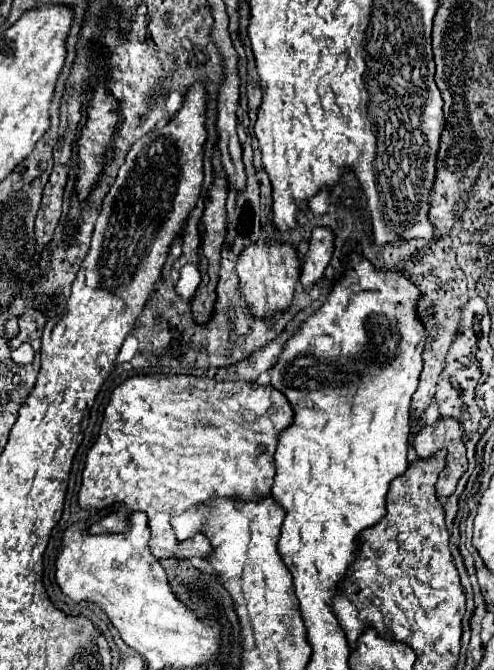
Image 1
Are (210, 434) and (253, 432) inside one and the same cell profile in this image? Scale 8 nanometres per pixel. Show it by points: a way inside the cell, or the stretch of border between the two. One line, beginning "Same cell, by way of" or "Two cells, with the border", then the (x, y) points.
Same cell, by way of (231, 444), (243, 432)

